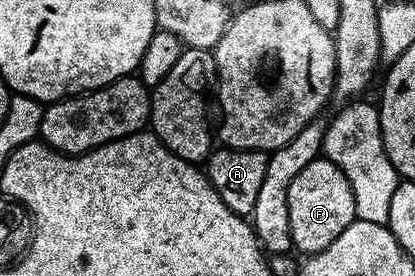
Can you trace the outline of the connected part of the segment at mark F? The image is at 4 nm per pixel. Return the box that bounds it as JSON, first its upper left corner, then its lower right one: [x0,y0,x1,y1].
[288,156,356,255]

